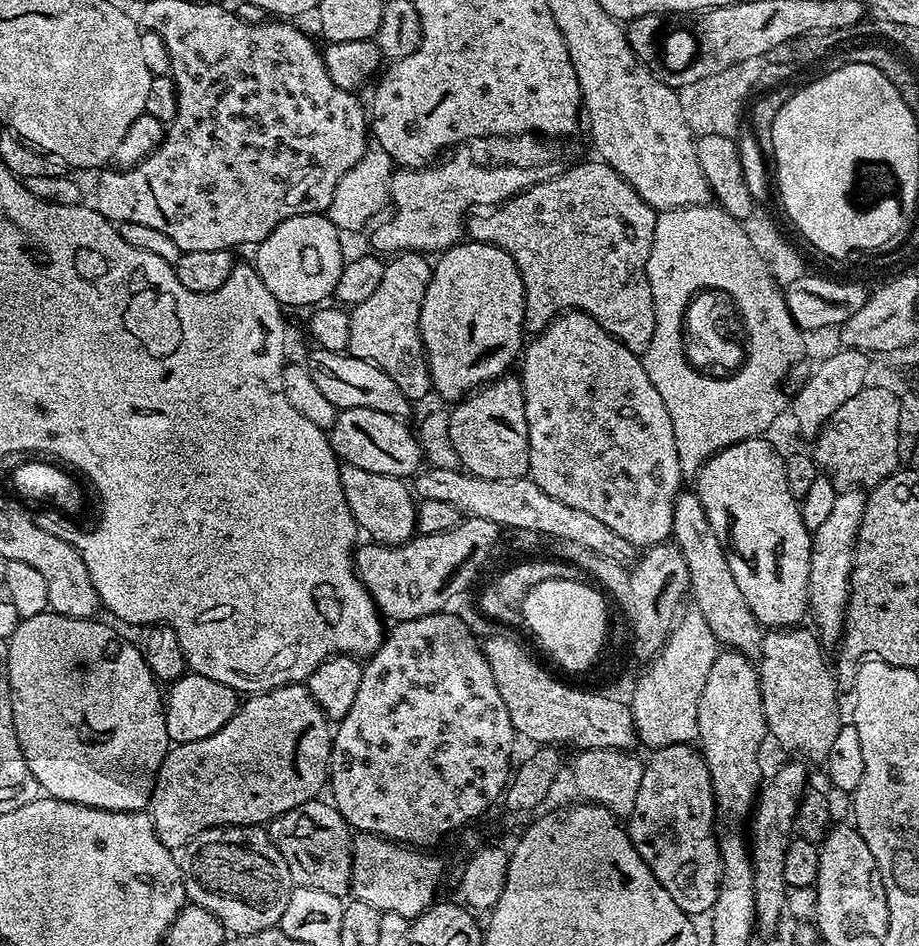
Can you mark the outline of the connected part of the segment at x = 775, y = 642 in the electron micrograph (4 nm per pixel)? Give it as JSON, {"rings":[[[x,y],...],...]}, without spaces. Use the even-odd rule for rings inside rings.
{"rings":[[[789,626],[779,630],[768,630],[764,633],[762,650],[758,657],[760,673],[760,693],[762,694],[762,710],[766,714],[766,726],[769,737],[777,740],[788,752],[797,752],[805,761],[827,761],[830,750],[838,738],[838,730],[842,726],[840,720],[840,700],[836,697],[838,685],[830,667],[830,660],[824,657],[822,647],[815,631],[811,627]]]}

